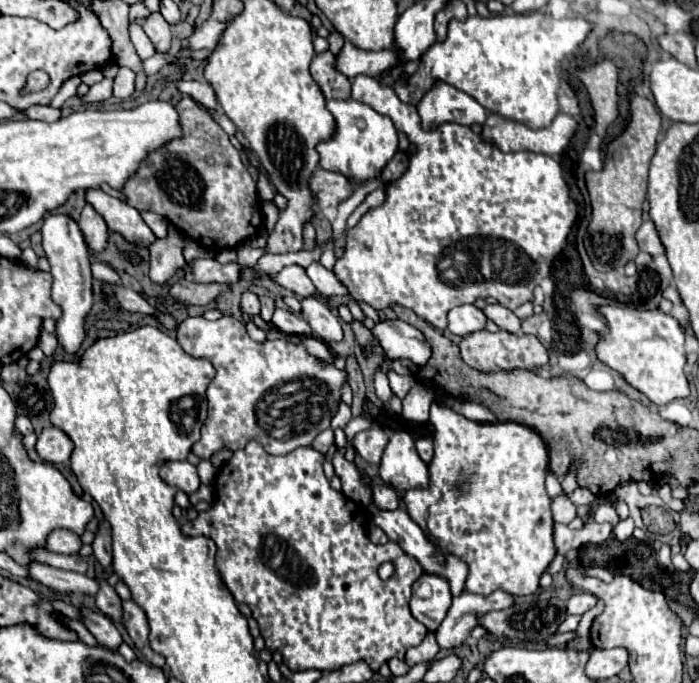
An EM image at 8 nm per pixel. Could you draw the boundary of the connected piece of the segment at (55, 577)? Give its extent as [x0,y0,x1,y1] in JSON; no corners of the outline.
[25,561,99,595]

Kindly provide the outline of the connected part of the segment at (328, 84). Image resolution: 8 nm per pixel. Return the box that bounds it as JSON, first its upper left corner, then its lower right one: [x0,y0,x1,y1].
[311,51,351,99]

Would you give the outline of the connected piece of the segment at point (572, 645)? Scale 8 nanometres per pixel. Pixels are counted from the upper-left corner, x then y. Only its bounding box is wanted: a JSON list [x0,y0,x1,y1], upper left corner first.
[567,601,603,653]

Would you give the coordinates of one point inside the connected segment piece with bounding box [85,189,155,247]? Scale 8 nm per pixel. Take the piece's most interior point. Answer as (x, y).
(120, 217)

